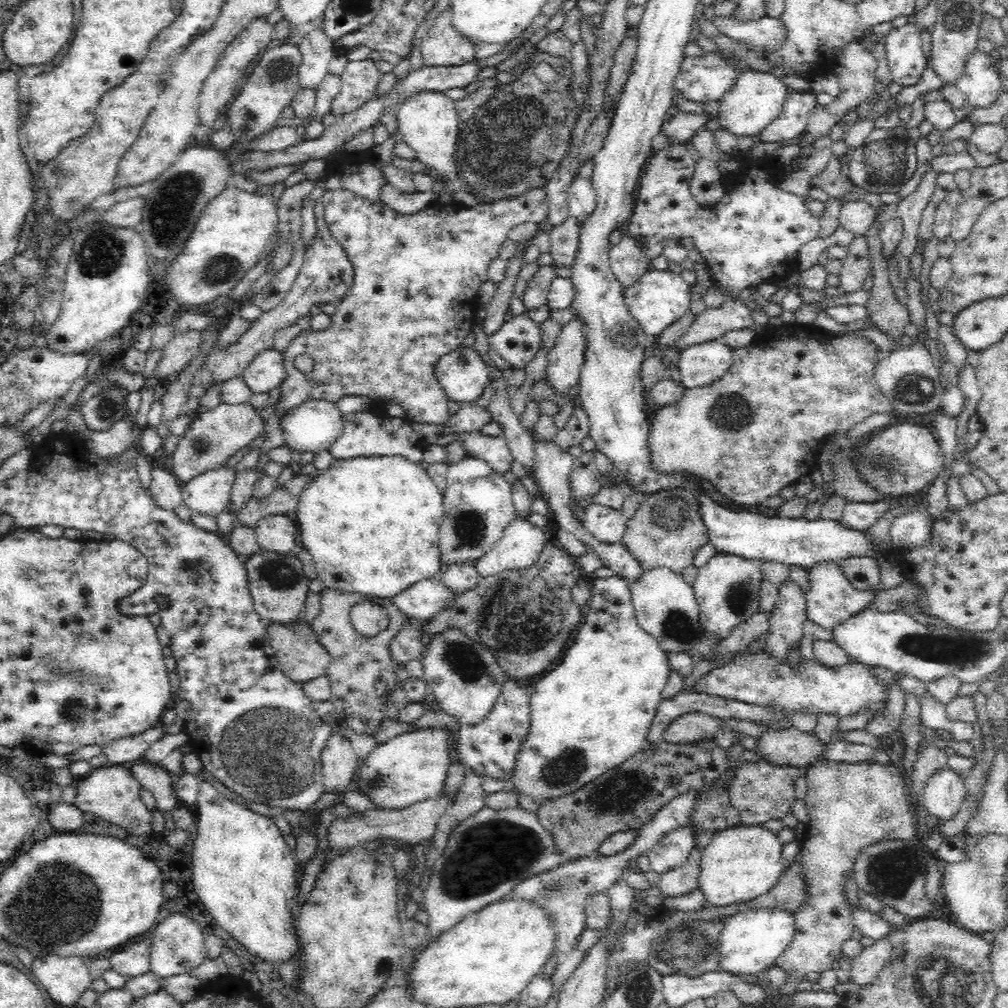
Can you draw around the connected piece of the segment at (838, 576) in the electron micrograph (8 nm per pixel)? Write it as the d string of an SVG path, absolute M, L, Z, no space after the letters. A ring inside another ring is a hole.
M882 555L876 560L876 563L880 570L880 583L873 590L862 593L852 589L850 582L844 578L834 563L826 562L826 564L812 566L812 568L808 569L811 588L805 594L807 620L819 628L834 632L842 624L850 621L850 618L862 613L866 606L880 594L883 594L885 590L894 590L904 583L900 570L896 569L896 566L891 562L886 562Z

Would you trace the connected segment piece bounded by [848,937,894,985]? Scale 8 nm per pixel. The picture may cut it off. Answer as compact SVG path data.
M889 937L874 941L868 948L863 948L851 962L848 983L860 985L871 983L888 964L893 948Z

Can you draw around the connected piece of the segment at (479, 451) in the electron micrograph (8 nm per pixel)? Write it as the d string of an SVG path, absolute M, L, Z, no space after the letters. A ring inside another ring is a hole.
M481 430L462 436L458 448L476 453L478 459L486 461L499 473L510 468L513 460L504 436L488 436Z

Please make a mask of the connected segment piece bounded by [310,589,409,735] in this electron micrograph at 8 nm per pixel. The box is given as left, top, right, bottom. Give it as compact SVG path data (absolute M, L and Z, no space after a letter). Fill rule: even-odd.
M326 589L320 593L322 608L310 627L314 639L329 653L330 666L327 676L331 684L330 702L335 708L337 721L346 723L357 734L374 735L385 719L396 720L397 712L389 712L385 706L385 696L396 687L394 665L390 663L390 642L398 636L409 622L388 599L364 596L358 593ZM373 602L380 605L388 615L386 630L374 636L362 635L354 628L351 611L358 603Z

